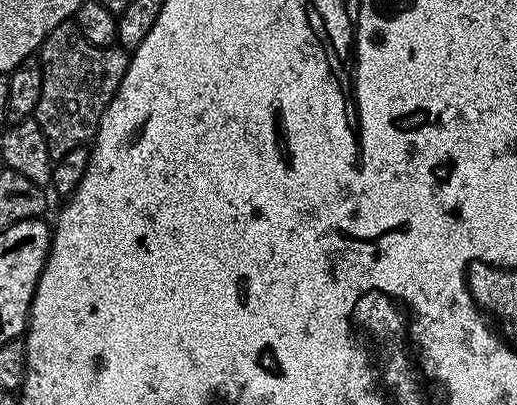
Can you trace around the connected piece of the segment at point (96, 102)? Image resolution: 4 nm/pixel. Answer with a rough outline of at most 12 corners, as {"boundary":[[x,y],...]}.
{"boundary":[[72,20],[39,50],[35,119],[58,159],[92,142],[130,54]]}

